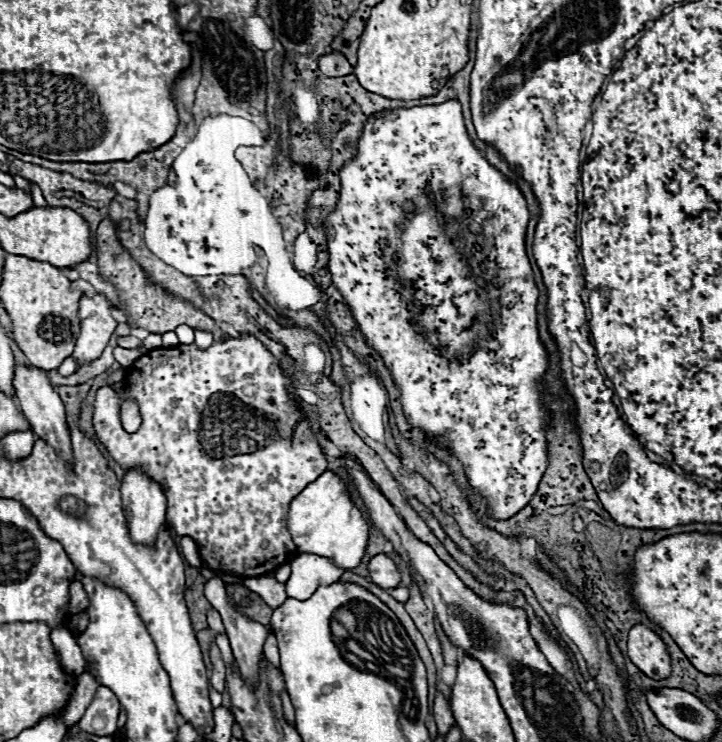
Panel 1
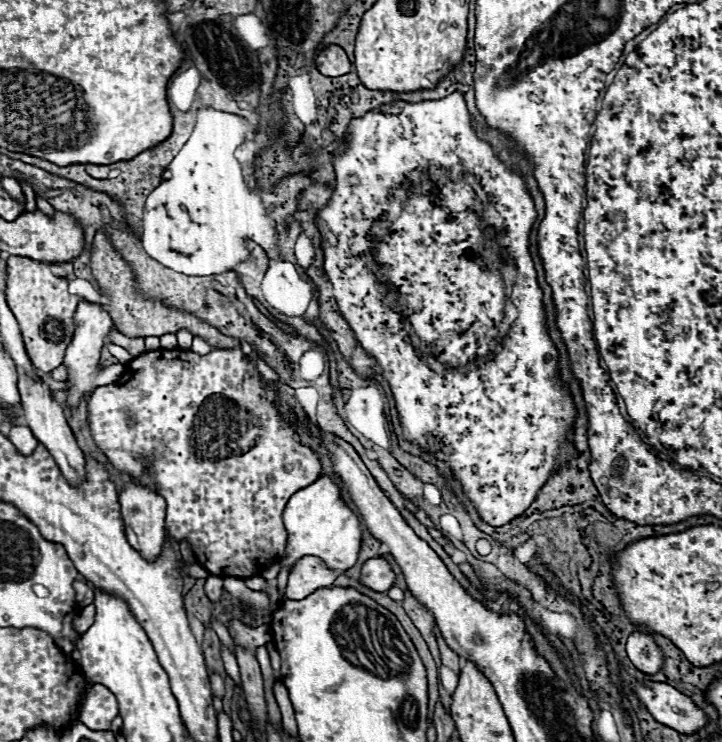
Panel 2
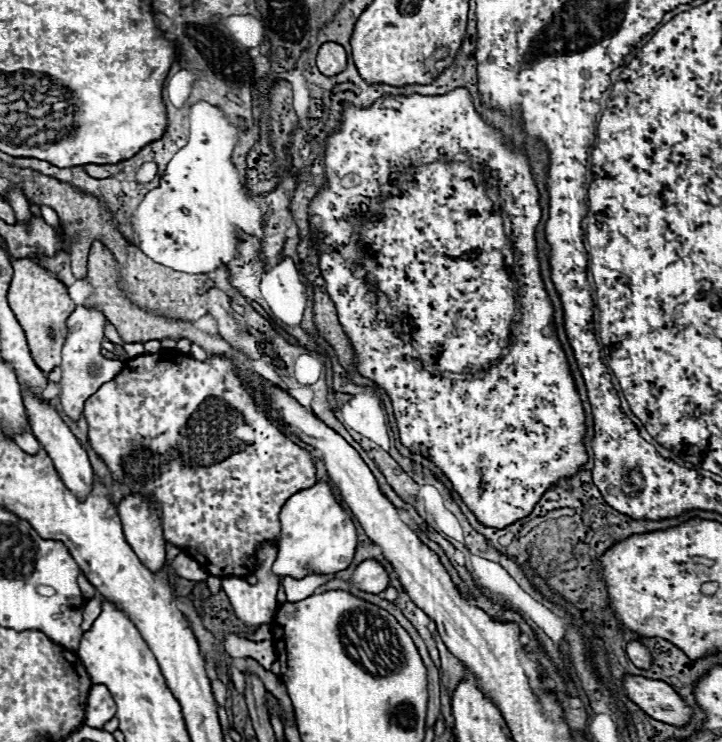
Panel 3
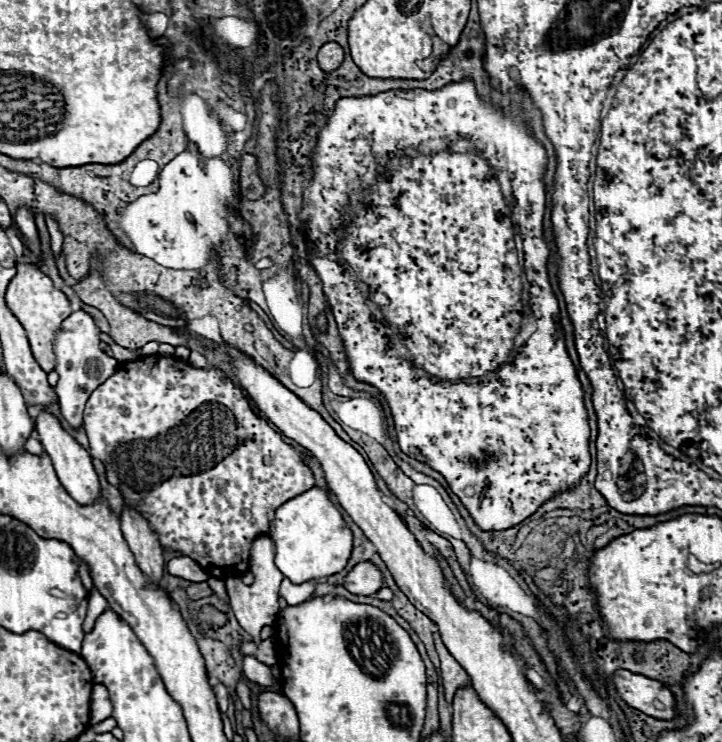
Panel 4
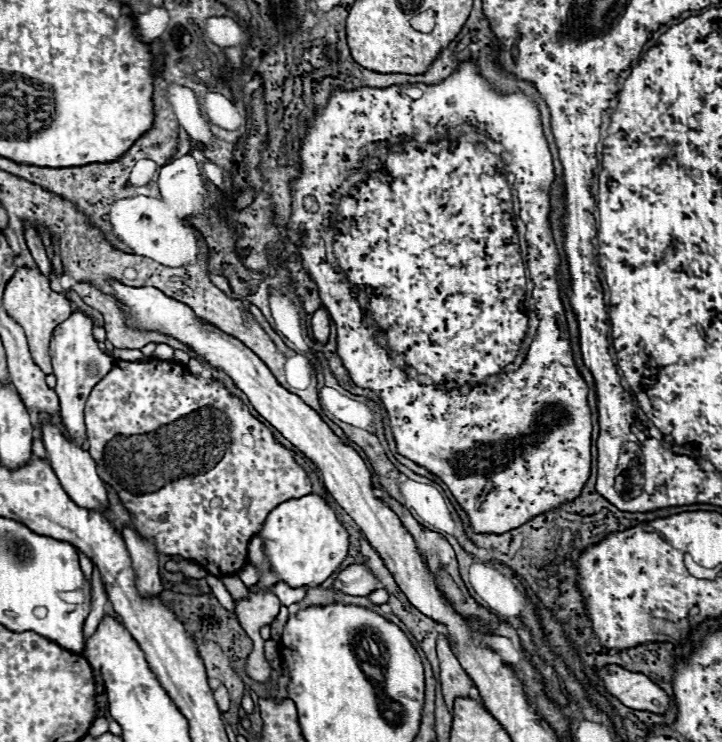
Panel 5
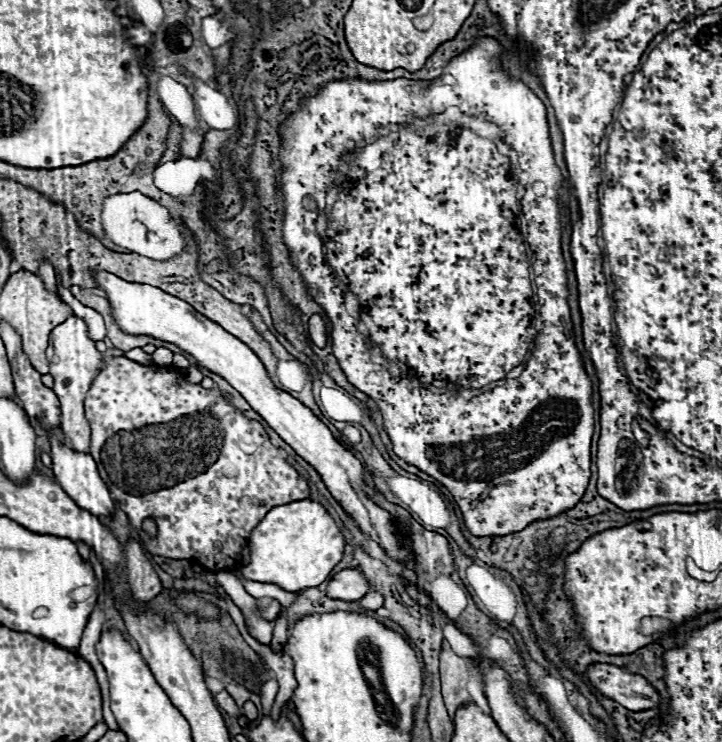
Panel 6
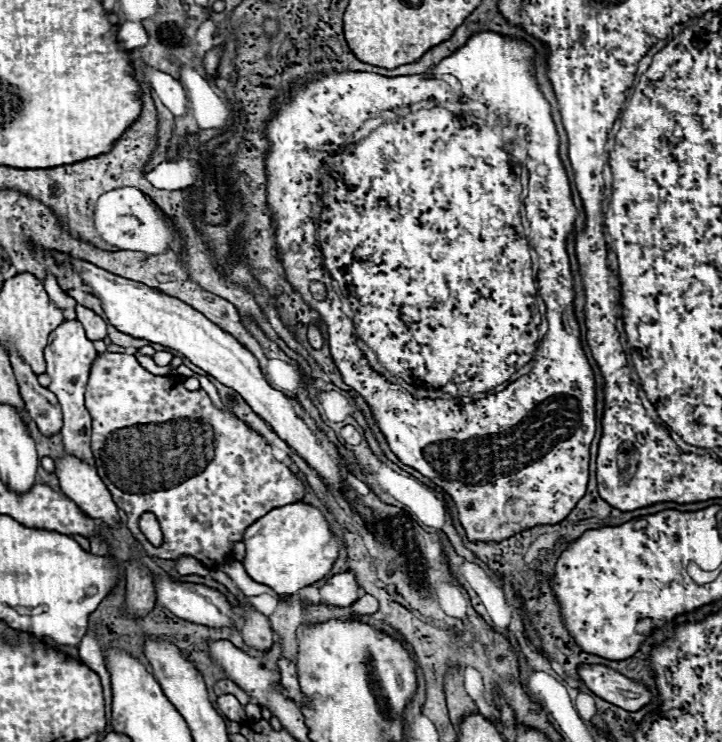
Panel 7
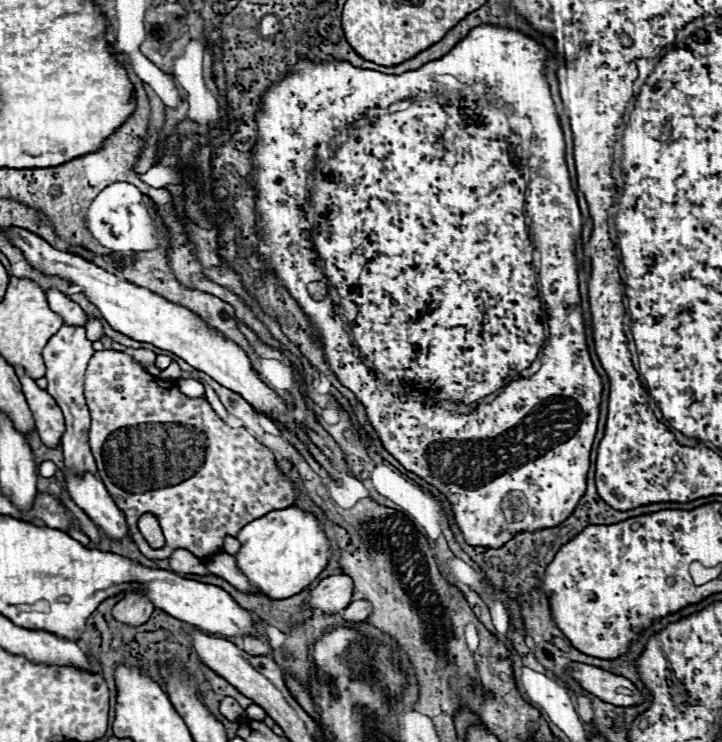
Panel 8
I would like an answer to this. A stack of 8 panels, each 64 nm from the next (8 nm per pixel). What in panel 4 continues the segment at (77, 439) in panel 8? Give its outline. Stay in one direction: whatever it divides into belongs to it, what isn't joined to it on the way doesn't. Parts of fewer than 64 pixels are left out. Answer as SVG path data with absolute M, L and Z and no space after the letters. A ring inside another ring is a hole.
M76 310L76 312L72 312L62 322L62 328L58 330L56 340L54 340L54 354L56 354L56 368L54 370L60 376L60 380L56 384L58 404L60 404L64 420L74 430L82 428L82 410L84 410L84 404L86 404L88 396L108 376L112 376L112 372L116 372L116 368L118 368L118 360L110 358L108 354L104 354L100 350L100 338L98 338L98 334L100 334L100 330L98 330L96 322L92 320L92 316L86 314L84 310Z

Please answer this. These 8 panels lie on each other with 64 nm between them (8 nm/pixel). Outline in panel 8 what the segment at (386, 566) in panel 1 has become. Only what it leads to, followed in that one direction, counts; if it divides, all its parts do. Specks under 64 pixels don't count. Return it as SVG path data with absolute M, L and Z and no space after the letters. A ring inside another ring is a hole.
M346 574L328 576L308 592L306 608L320 610L322 614L336 614L352 602L352 580Z

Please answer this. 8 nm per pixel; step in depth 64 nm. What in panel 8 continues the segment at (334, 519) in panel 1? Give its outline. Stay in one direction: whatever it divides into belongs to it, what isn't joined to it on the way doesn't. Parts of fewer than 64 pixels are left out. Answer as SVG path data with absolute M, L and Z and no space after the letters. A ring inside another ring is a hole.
M296 506L274 510L258 520L252 520L240 528L236 538L240 542L240 550L234 556L238 570L254 588L258 588L260 594L274 600L286 600L302 592L326 568L330 558L328 538L320 522Z

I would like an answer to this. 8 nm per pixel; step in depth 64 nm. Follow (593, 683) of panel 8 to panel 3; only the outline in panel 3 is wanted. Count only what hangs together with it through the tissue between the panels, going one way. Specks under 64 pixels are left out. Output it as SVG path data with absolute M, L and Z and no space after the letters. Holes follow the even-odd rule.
M624 674L622 686L626 696L658 722L684 726L692 716L692 710L684 704L684 700L662 680Z

